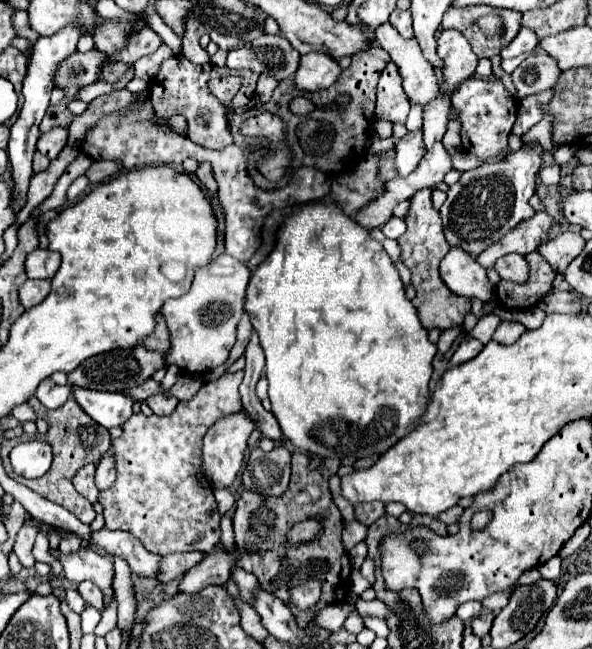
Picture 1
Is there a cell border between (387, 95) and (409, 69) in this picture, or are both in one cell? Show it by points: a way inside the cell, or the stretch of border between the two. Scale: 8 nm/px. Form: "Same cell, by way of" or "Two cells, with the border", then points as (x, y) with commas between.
Two cells, with the border (391, 61), (394, 61), (397, 64), (398, 70), (400, 71), (400, 76), (403, 80), (404, 92), (408, 95), (408, 100), (411, 102), (412, 106)

